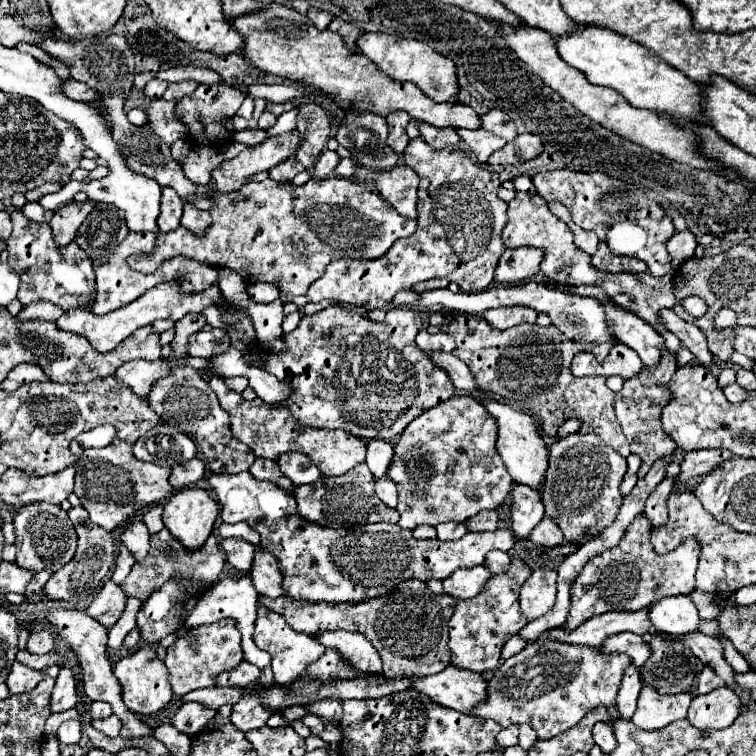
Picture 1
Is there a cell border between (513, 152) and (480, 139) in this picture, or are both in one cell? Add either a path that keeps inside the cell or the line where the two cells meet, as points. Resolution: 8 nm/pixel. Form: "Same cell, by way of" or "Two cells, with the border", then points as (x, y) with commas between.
Two cells, with the border (487, 165), (488, 159), (496, 151), (503, 149), (504, 145), (506, 145), (507, 142)

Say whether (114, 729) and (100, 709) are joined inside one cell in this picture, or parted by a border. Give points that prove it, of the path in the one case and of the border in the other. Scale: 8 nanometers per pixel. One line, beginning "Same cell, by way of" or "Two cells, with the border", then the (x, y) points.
Two cells, with the border (90, 720), (108, 718), (110, 717), (110, 715), (113, 714)

